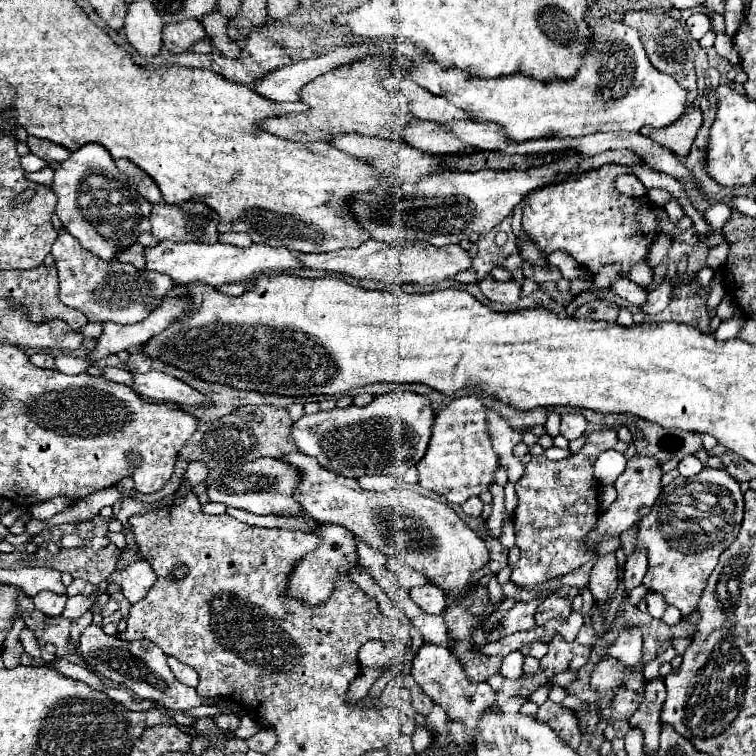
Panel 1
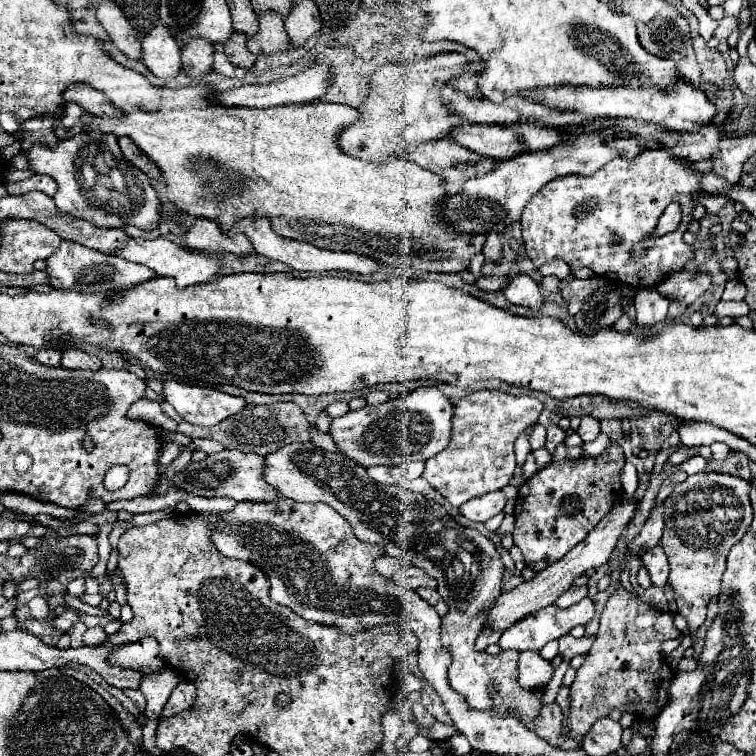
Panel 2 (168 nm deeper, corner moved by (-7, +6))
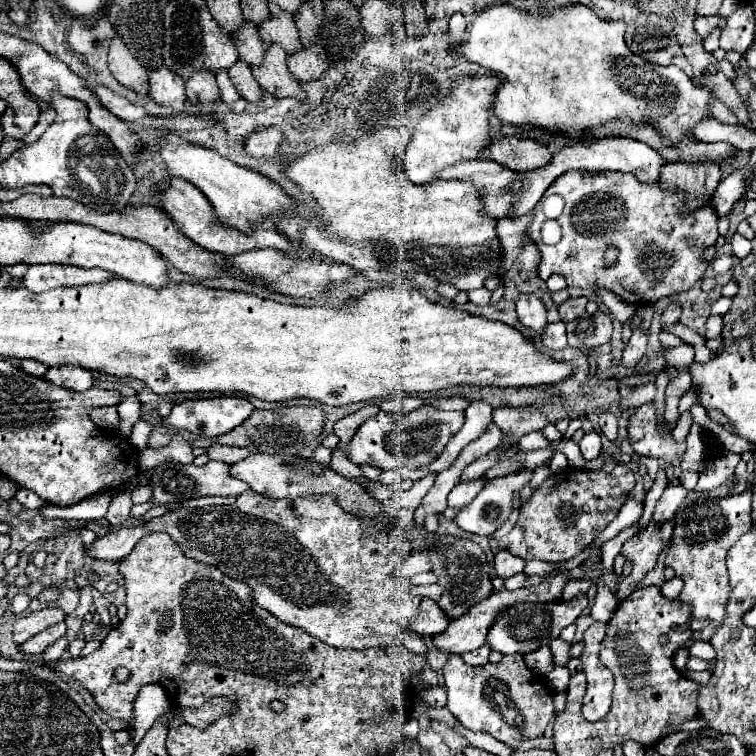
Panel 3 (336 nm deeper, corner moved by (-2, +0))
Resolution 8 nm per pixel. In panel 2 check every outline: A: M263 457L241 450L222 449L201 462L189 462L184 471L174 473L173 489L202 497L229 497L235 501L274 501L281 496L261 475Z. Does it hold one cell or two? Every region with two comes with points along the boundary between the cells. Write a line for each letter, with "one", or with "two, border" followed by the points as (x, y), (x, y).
A: one

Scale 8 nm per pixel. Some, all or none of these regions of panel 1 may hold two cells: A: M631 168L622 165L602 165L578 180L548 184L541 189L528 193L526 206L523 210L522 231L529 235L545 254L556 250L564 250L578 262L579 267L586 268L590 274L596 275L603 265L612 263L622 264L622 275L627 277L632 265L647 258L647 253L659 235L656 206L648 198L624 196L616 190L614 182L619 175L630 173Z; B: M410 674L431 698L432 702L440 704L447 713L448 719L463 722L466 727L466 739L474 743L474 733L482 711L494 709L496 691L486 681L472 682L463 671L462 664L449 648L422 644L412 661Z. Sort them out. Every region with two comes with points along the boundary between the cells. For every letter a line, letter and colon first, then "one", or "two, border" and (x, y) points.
A: one
B: one

